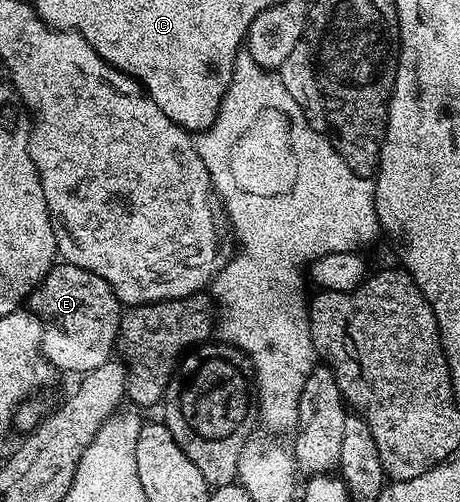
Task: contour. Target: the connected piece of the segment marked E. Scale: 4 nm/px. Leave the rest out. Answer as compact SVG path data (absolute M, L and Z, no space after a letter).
M63 261L57 262L38 286L32 288L30 310L44 327L40 351L51 362L57 372L80 371L87 373L98 369L98 365L109 362L117 350L116 338L120 332L120 316L122 304L116 294L94 273L82 269L78 265L70 265Z

